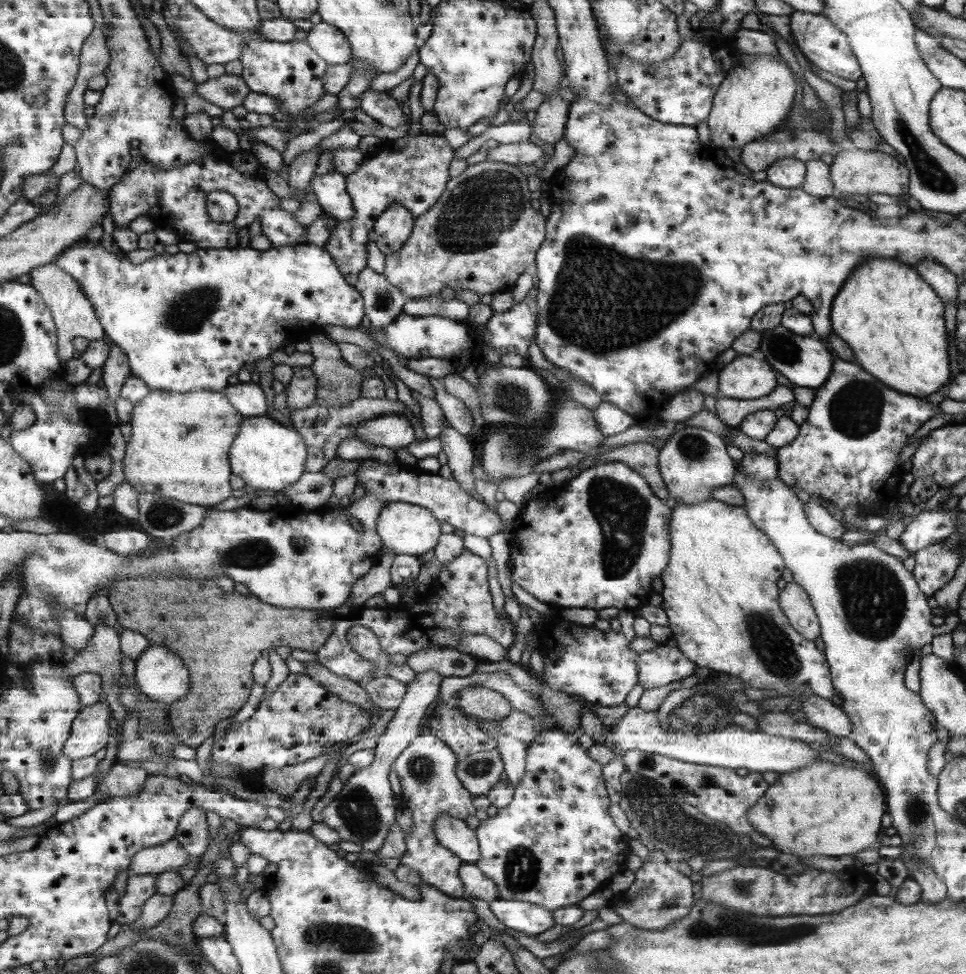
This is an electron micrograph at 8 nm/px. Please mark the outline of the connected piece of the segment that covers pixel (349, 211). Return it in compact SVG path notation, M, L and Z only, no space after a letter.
M336 170L313 176L310 180L309 189L314 192L320 208L338 221L351 220L356 213L352 197L346 190L346 183L345 175Z

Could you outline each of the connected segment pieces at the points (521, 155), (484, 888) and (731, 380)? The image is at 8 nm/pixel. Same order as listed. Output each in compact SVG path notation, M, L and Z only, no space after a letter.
M530 141L516 144L498 144L494 148L487 149L487 160L494 162L506 162L518 166L520 164L532 164L542 158L543 151Z
M463 862L459 875L466 887L467 897L483 900L489 904L498 899L498 886L484 875L484 871L476 864Z
M738 355L719 368L720 396L736 400L758 400L779 386L776 370L759 355Z

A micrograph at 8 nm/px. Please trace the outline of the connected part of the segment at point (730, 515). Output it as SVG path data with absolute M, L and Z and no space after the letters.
M716 498L698 504L676 502L670 526L671 560L661 574L663 591L659 596L660 607L669 618L670 641L699 668L730 675L734 684L742 680L752 688L771 689L785 696L802 691L806 684L813 694L831 700L837 690L826 654L818 650L812 639L800 634L778 606L781 590L776 582L784 572L783 555L771 538L751 522L744 506L734 506Z

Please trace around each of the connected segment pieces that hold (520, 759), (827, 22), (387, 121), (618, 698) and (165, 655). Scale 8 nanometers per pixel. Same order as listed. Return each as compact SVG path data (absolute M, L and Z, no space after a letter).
M499 734L495 739L496 748L500 751L505 764L506 776L509 783L516 788L523 781L526 772L526 746L521 740L507 734Z
M796 10L789 15L789 18L791 36L810 64L815 64L818 68L832 72L846 80L857 82L863 76L858 60L850 49L847 36L836 28L829 18L822 13L812 14Z
M367 90L362 97L361 110L372 116L381 126L398 128L409 122L409 114L388 92Z
M633 610L620 611L619 631L603 631L593 624L573 623L559 615L551 621L543 621L535 629L539 638L537 650L544 662L544 675L540 679L552 690L571 697L580 696L589 705L618 706L624 703L628 693L639 683L639 654L630 649L630 643L637 637L633 627L635 616Z
M149 645L136 660L136 684L150 700L169 706L187 696L191 676L187 664L175 651Z

